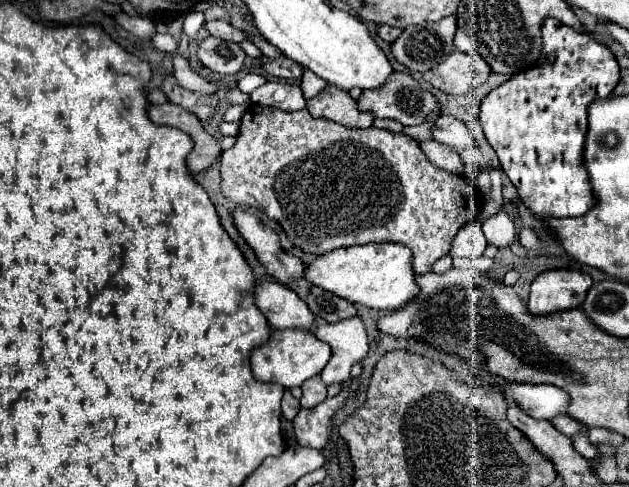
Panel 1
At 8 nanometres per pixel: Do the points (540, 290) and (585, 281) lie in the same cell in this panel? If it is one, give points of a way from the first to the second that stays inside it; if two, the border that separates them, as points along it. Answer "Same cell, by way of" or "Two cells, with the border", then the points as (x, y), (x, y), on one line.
Same cell, by way of (581, 283)

